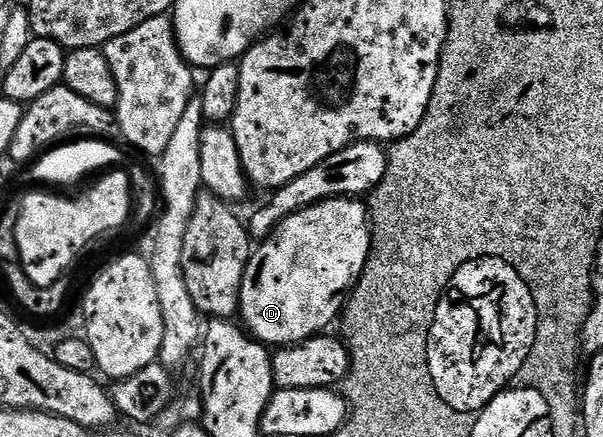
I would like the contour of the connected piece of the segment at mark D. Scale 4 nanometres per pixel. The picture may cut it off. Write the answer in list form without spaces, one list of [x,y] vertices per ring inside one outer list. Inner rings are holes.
[[[356,197],[327,198],[283,219],[245,262],[239,307],[244,329],[269,348],[295,346],[328,331],[367,264],[372,239],[366,203]]]

